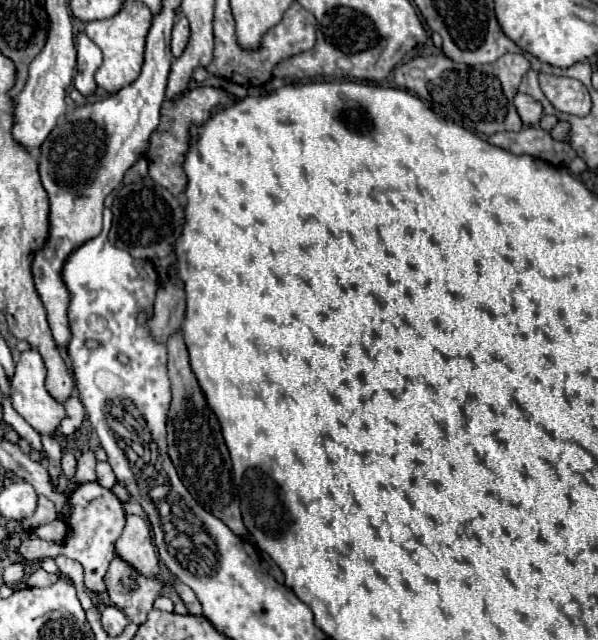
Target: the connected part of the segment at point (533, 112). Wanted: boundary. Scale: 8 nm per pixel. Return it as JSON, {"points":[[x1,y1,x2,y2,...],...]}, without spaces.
{"points":[[516,94,514,98,516,110,524,122,524,126,536,126,542,118,542,104,538,100,534,100,532,96,526,94]]}

